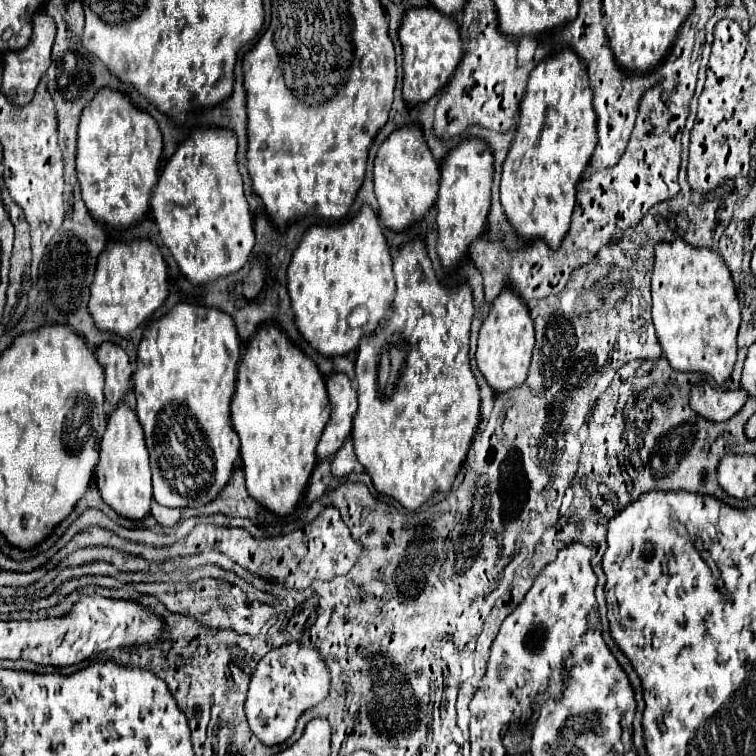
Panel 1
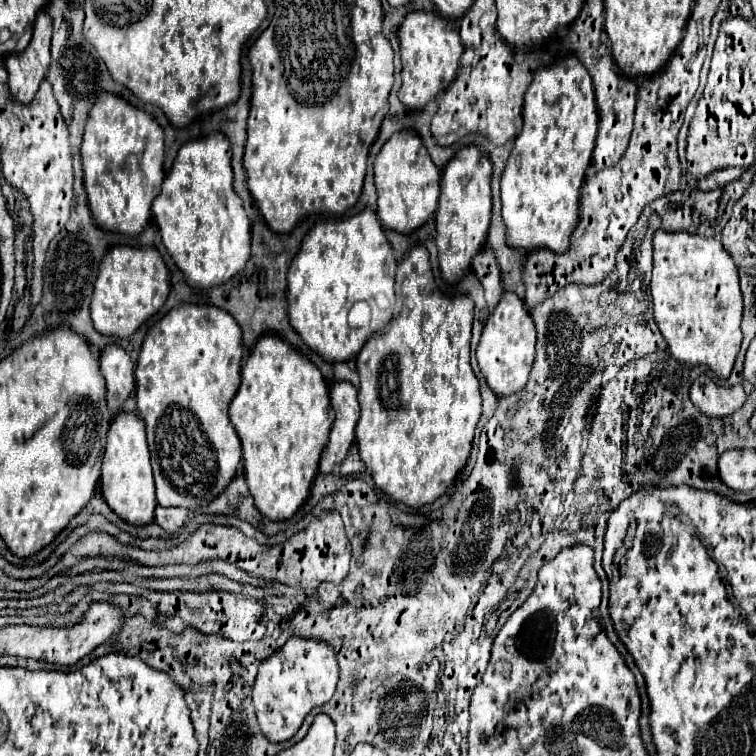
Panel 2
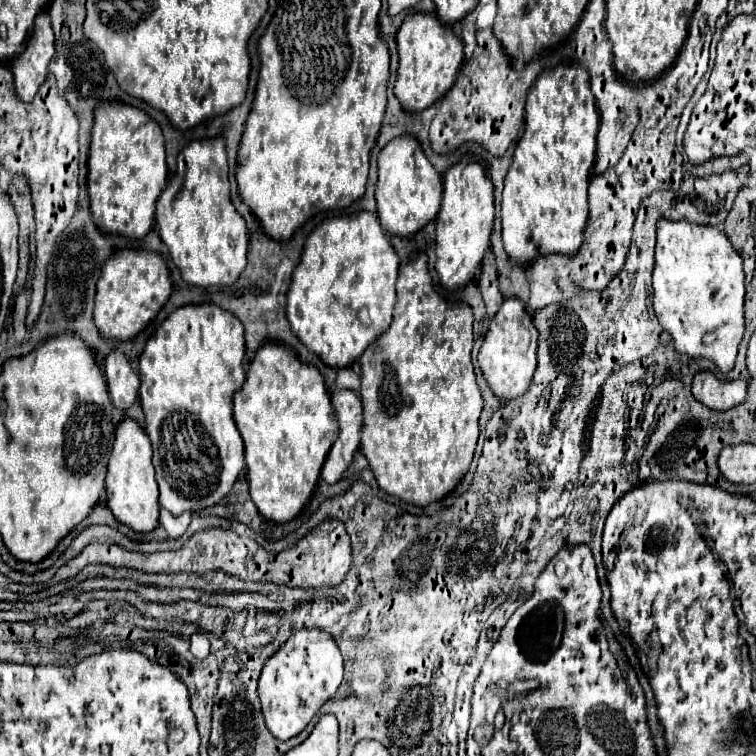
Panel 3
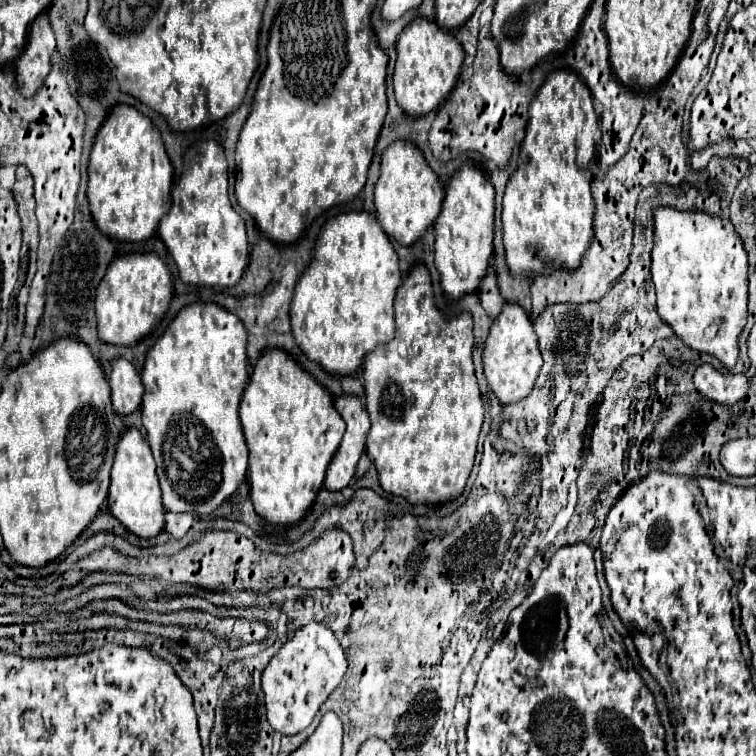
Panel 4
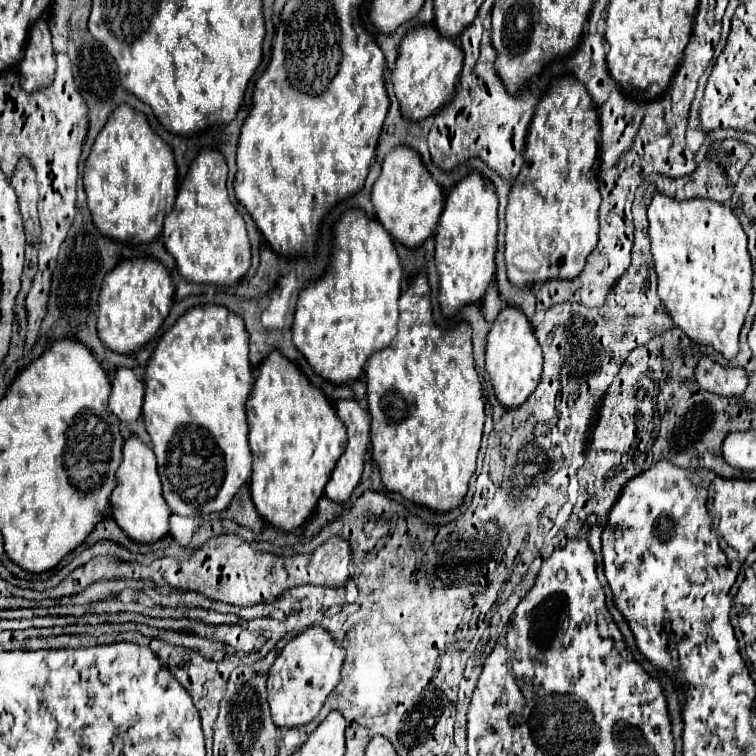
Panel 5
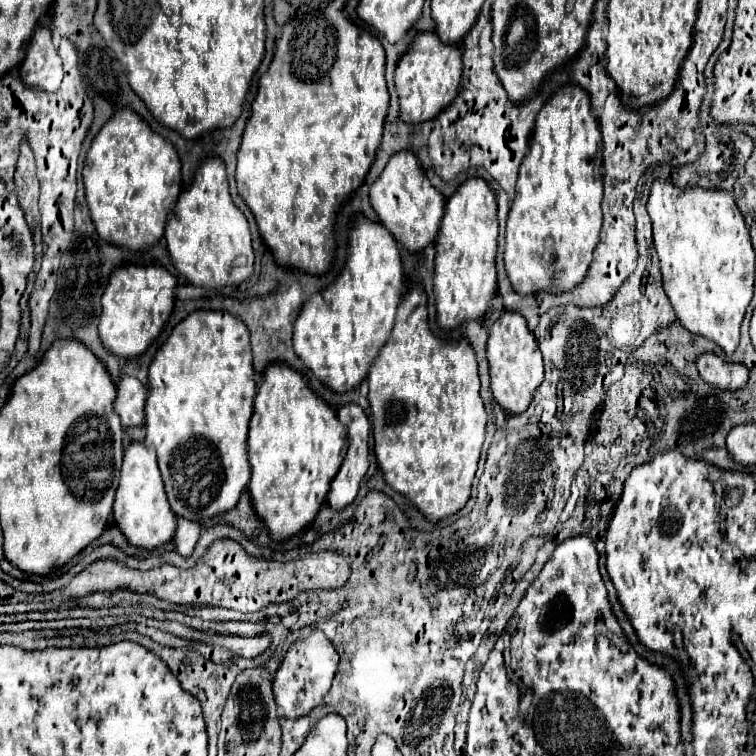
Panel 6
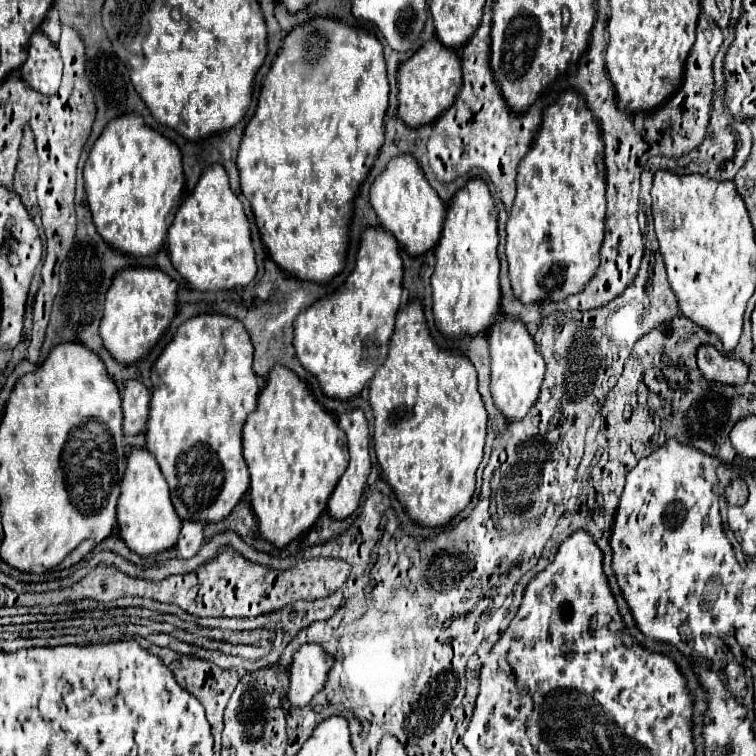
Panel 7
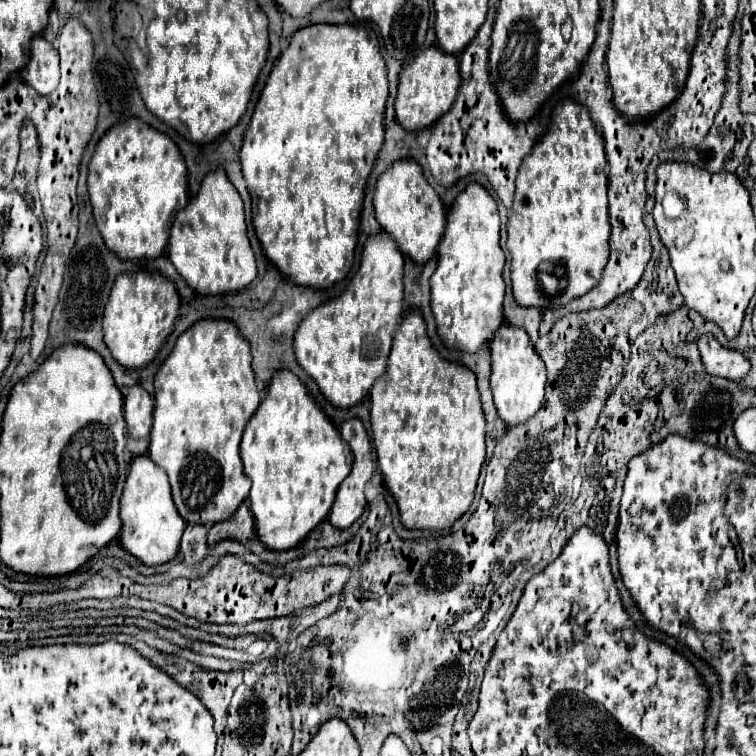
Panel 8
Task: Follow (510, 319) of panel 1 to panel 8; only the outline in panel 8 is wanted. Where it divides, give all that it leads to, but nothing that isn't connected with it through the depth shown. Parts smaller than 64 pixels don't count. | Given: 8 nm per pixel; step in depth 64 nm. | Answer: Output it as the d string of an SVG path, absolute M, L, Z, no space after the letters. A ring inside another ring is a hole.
M504 324L498 328L494 340L490 342L492 352L492 380L490 388L494 394L494 404L498 410L498 416L504 420L504 424L518 426L528 422L544 404L544 384L546 384L546 366L534 346L530 344L528 334L522 328Z

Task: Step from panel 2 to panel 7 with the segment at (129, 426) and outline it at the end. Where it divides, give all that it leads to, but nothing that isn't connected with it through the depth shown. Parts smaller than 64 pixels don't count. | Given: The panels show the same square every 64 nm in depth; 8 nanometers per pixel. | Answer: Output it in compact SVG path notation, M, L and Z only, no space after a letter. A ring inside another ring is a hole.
M136 448L126 460L122 494L118 500L118 532L126 546L140 556L154 556L176 546L182 520L170 502L168 482L160 472L154 456L146 448Z

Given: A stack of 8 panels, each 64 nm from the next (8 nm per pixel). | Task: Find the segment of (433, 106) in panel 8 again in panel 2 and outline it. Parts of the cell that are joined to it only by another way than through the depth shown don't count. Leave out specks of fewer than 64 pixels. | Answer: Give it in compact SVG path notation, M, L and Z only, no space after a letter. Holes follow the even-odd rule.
M410 12L398 28L400 60L402 60L402 86L398 90L400 102L408 110L422 110L438 92L446 90L456 78L464 46L452 20L436 12Z

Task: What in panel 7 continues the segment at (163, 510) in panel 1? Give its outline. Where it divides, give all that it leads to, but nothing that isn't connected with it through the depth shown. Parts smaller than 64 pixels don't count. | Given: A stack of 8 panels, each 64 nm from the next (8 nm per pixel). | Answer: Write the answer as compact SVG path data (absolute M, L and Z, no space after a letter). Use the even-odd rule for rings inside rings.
M184 522L178 542L176 542L176 556L188 560L198 554L202 544L204 544L204 524Z

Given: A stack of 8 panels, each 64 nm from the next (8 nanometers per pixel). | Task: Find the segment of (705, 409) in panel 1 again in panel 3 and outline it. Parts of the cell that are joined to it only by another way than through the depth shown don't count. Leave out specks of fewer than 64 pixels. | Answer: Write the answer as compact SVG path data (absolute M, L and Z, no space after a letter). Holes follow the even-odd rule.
M698 372L692 382L692 394L696 400L712 410L730 410L746 398L746 380L718 380L712 372Z

